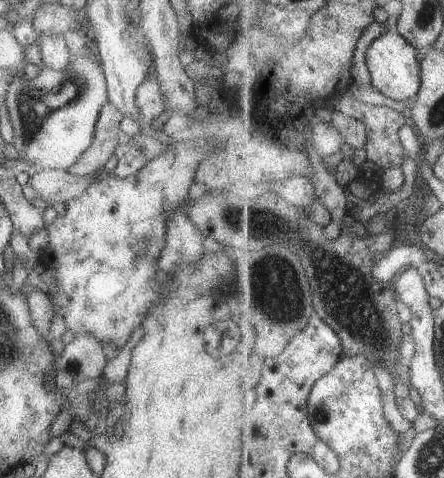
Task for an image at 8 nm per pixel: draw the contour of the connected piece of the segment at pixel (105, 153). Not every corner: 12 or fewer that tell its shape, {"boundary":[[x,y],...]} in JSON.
{"boundary":[[100,107],[92,142],[66,170],[92,176],[122,141],[123,114]]}

